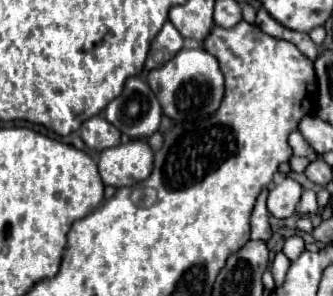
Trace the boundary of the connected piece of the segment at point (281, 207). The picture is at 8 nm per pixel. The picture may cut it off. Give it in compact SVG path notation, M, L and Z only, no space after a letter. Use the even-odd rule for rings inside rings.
M284 177L268 193L268 211L278 219L286 219L296 211L300 195L302 195L302 185L292 177Z

